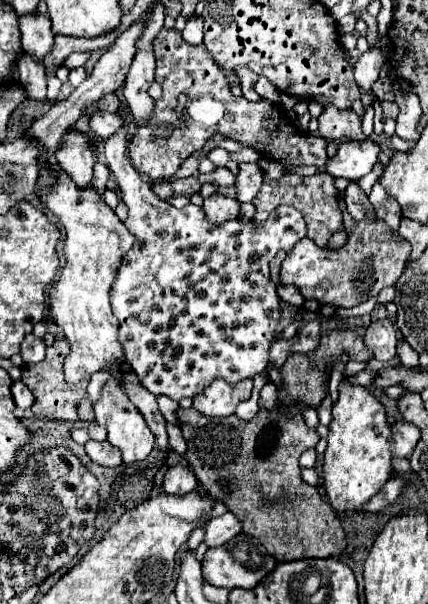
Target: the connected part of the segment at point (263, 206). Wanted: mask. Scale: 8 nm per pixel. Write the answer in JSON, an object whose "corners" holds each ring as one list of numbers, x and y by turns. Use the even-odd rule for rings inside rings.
{"corners":[[326,172,317,173,310,177,299,177,297,174,289,174,277,182,277,186,263,186,261,192,252,200,255,207,253,220,264,222,271,210,279,204,289,204,295,206,297,210,303,212,305,222,307,222,307,236,321,248,325,248,327,240,335,230,343,226,341,222,341,210,337,206,337,188,333,186,333,177]]}

